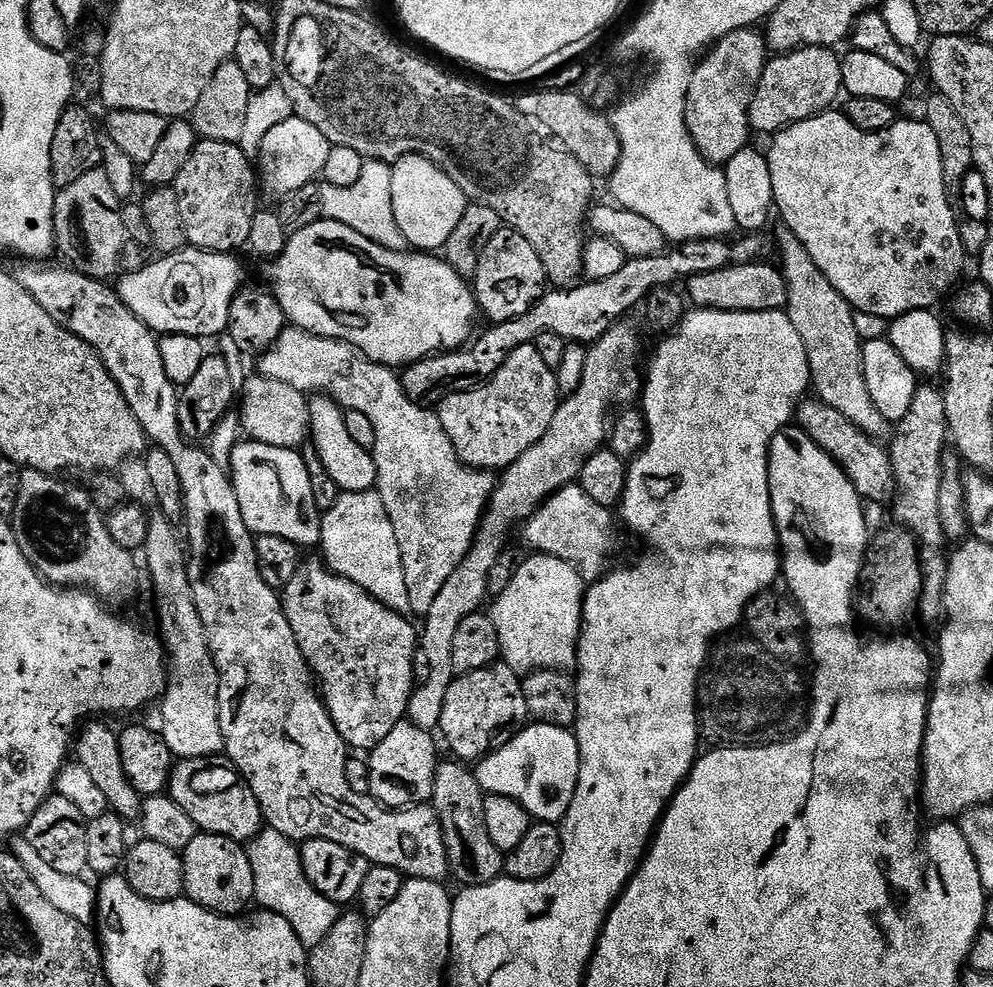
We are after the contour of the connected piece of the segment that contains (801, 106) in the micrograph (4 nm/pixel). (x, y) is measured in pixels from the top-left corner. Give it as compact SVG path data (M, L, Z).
M795 48L793 52L781 52L773 55L765 63L764 68L758 74L757 82L750 92L748 102L748 126L753 133L768 132L775 134L783 128L797 124L803 120L809 120L812 116L818 116L821 112L831 109L836 100L836 95L841 95L840 60L835 56L832 48Z

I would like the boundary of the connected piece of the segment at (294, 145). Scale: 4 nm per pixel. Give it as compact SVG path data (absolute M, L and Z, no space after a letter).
M281 118L262 138L258 147L260 157L254 160L254 168L258 173L258 184L273 202L279 202L291 192L307 189L312 175L323 171L330 145L326 138L320 134L305 120L295 118Z

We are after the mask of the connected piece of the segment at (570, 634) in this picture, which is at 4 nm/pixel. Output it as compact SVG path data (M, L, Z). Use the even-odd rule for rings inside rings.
M543 554L529 555L529 560L521 559L516 565L516 572L510 578L510 582L501 592L495 593L492 604L492 614L490 614L490 621L492 631L496 635L496 646L498 649L498 656L501 661L505 660L507 667L516 674L527 674L530 672L539 672L541 670L560 670L565 666L564 663L571 661L576 655L576 642L578 639L578 613L582 607L582 597L586 591L586 581L578 573L575 568L570 566L570 562L562 562L562 558L554 558L553 556L546 556Z

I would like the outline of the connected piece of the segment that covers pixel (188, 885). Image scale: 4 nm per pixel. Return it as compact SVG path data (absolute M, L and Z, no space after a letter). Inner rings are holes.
M198 834L182 849L183 895L199 908L220 916L236 916L254 900L256 887L249 866L249 853L239 843L225 836Z

